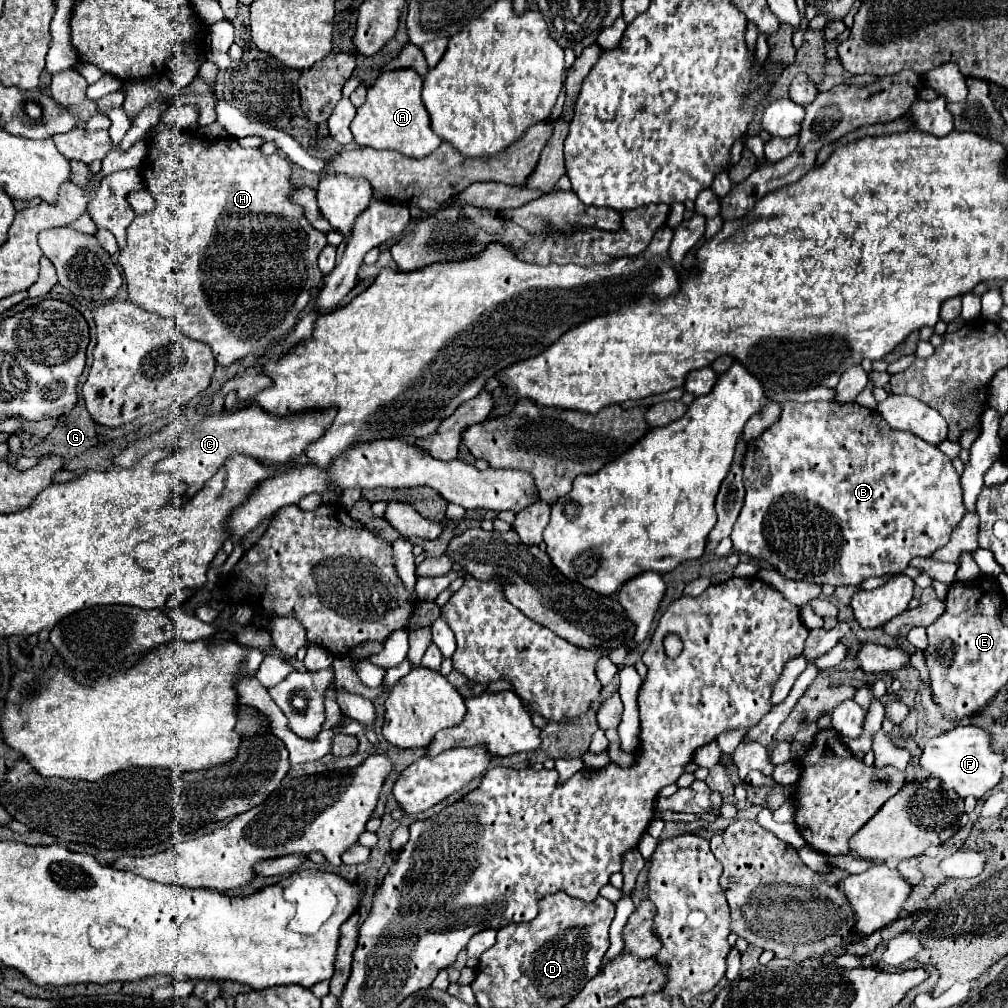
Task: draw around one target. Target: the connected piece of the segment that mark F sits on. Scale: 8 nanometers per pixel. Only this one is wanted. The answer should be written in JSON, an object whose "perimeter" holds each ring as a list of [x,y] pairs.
{"perimeter":[[[956,726],[942,736],[930,738],[926,748],[918,760],[918,764],[930,772],[930,776],[942,782],[944,790],[958,792],[960,798],[976,798],[980,800],[986,792],[990,792],[1002,780],[1002,764],[1004,752],[996,752],[992,748],[990,732],[978,726]]]}

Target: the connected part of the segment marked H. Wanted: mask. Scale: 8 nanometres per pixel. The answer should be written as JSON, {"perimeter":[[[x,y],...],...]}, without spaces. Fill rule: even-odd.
{"perimeter":[[[156,124],[152,128],[152,132],[154,132],[154,136],[148,142],[148,154],[142,160],[142,166],[138,170],[140,170],[142,182],[144,182],[146,190],[152,194],[156,206],[150,212],[134,218],[134,222],[128,228],[128,244],[120,250],[120,256],[118,256],[122,276],[126,278],[128,300],[132,304],[138,304],[144,310],[156,312],[158,316],[172,318],[184,336],[208,344],[220,366],[230,366],[232,362],[242,360],[244,356],[248,356],[250,352],[254,352],[258,348],[264,348],[270,340],[274,340],[276,336],[286,332],[296,322],[296,316],[310,304],[310,300],[318,292],[318,286],[322,280],[322,274],[318,270],[318,254],[328,244],[326,234],[318,232],[308,222],[302,206],[294,206],[290,202],[290,190],[294,190],[294,184],[290,182],[292,166],[280,154],[264,156],[260,152],[260,148],[242,148],[238,144],[238,140],[230,138],[230,136],[206,142],[202,138],[202,134],[198,134],[196,130],[180,130],[174,126],[164,126],[164,124]]]}

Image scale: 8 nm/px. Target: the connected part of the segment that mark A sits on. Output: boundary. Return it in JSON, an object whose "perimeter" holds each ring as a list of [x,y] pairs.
{"perimeter":[[[392,70],[378,76],[378,80],[368,88],[366,102],[358,108],[350,130],[360,146],[370,146],[376,150],[392,148],[412,158],[424,158],[442,144],[442,138],[432,132],[430,116],[420,98],[422,76],[414,70]]]}

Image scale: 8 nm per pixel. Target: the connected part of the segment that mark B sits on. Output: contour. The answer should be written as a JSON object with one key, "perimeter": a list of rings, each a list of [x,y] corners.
{"perimeter":[[[784,402],[782,416],[778,418],[778,422],[774,422],[774,426],[770,426],[770,430],[766,430],[762,436],[748,442],[742,468],[744,468],[746,498],[740,516],[734,524],[734,532],[730,536],[734,550],[748,554],[750,558],[762,562],[764,566],[776,570],[778,574],[790,580],[804,580],[804,582],[832,584],[832,586],[858,586],[866,578],[900,572],[910,564],[912,558],[932,556],[938,548],[948,544],[954,526],[962,520],[966,512],[962,504],[960,474],[954,470],[952,460],[944,452],[940,452],[938,446],[926,444],[924,440],[920,440],[910,432],[892,430],[876,410],[864,408],[856,402],[844,402],[844,404],[842,402],[806,402],[806,404]]]}

